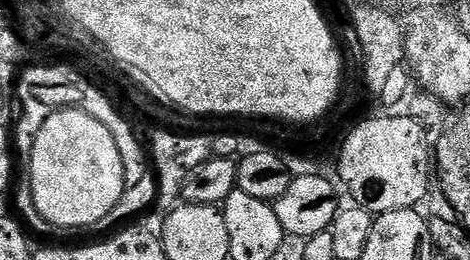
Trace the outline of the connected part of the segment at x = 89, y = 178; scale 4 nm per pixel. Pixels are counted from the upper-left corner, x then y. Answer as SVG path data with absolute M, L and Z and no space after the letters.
M64 107L44 116L37 139L29 150L31 157L31 201L51 225L59 229L83 229L98 221L108 220L114 205L122 199L128 183L123 174L123 154L113 135L97 119L74 107Z

